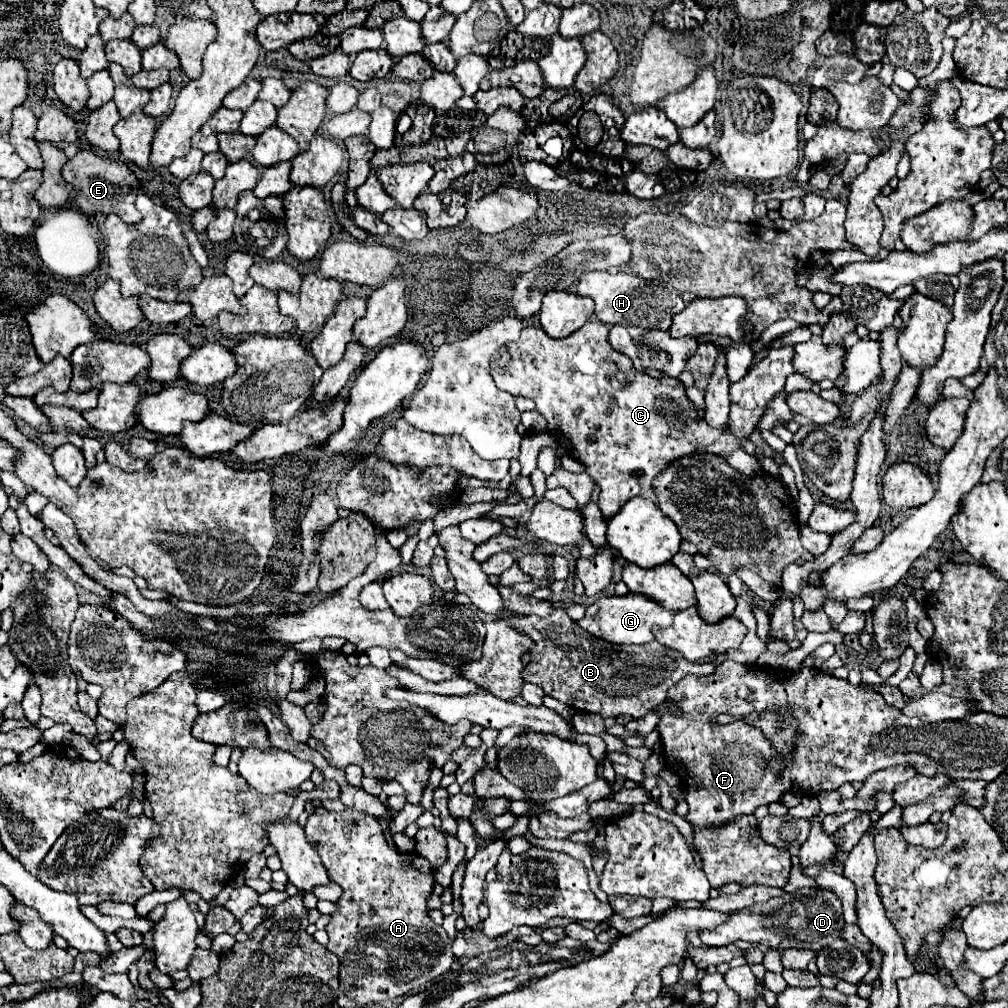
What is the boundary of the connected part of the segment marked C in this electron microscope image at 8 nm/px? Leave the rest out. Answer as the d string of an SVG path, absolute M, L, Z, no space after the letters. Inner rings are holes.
M589 320L583 328L573 332L567 338L555 340L543 332L539 326L527 326L523 328L523 334L517 342L509 344L513 362L511 366L501 372L493 370L493 380L495 384L509 392L509 394L519 394L525 398L531 398L537 404L537 412L549 422L549 434L557 440L557 444L569 454L571 458L579 460L585 464L587 474L599 484L601 494L599 494L599 508L605 518L611 518L613 514L619 512L619 508L633 496L649 498L657 502L655 492L653 492L653 478L659 474L663 466L669 462L693 454L693 452L711 452L717 456L727 458L733 450L741 448L739 440L745 440L753 434L755 426L763 418L767 404L783 390L785 378L793 374L793 346L769 350L769 354L759 362L753 364L739 382L731 384L731 412L729 412L729 422L727 422L727 432L715 432L707 424L703 416L691 408L691 400L687 400L687 388L679 378L651 378L647 374L639 374L631 360L623 356L621 352L613 350L607 342L607 326L603 326L597 320Z

